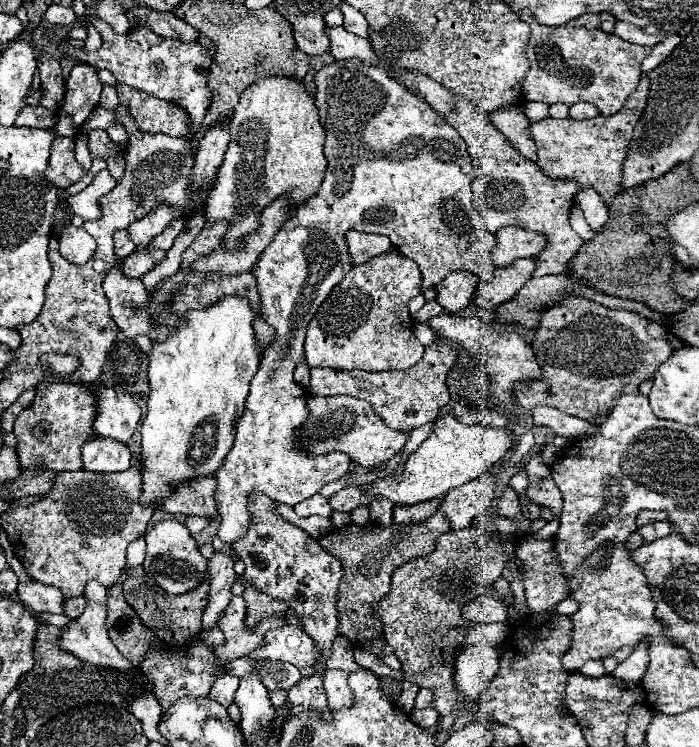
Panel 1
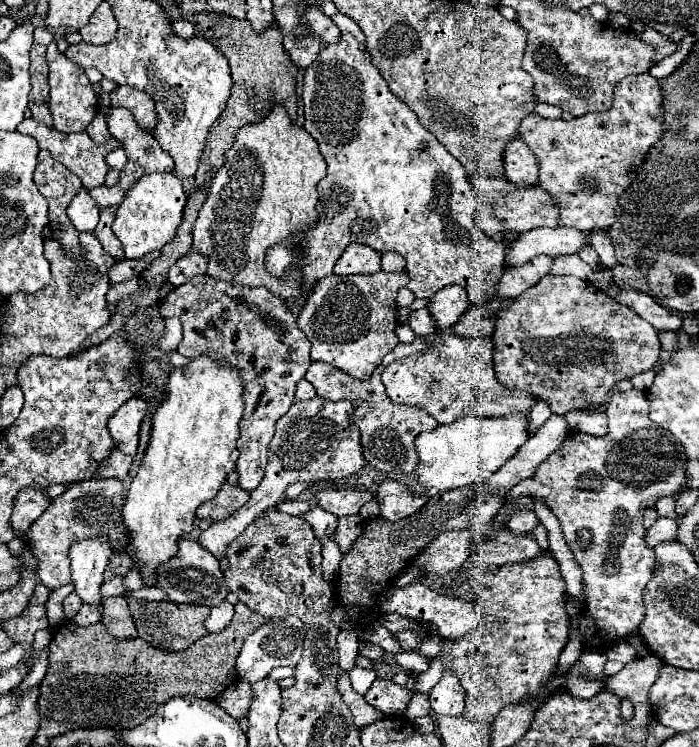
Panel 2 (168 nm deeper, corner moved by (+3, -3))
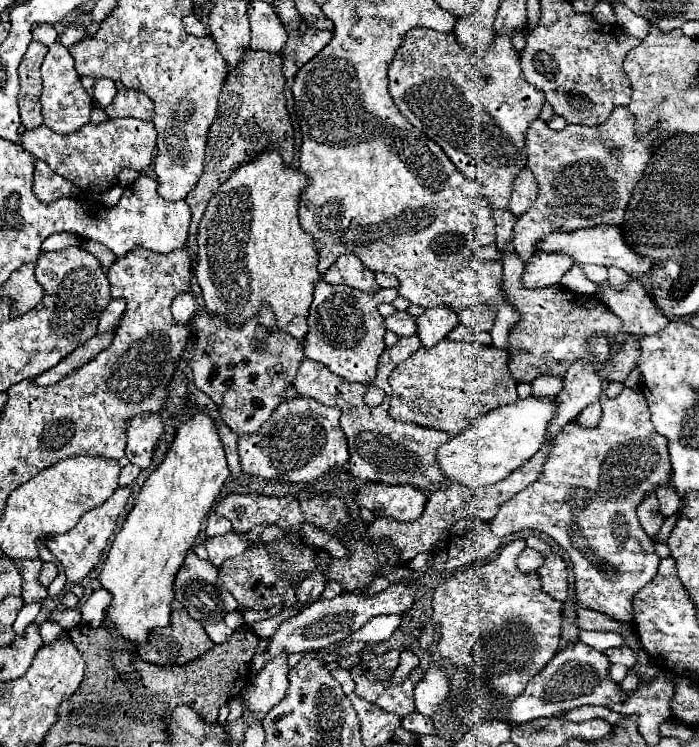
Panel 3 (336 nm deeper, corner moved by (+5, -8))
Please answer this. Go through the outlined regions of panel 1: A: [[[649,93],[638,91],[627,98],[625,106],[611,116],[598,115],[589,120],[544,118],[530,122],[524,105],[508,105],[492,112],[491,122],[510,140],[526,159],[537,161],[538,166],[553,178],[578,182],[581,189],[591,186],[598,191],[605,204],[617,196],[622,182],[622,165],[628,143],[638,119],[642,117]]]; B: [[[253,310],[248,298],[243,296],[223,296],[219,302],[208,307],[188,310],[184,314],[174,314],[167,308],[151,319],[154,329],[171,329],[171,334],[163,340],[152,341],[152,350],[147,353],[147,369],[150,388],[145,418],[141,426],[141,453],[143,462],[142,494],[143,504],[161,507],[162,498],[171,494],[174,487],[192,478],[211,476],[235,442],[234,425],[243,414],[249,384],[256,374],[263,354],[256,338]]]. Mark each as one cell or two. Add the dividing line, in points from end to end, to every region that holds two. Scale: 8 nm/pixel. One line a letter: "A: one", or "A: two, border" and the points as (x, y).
A: two, border (530, 122), (529, 129), (536, 149), (537, 160)
B: one

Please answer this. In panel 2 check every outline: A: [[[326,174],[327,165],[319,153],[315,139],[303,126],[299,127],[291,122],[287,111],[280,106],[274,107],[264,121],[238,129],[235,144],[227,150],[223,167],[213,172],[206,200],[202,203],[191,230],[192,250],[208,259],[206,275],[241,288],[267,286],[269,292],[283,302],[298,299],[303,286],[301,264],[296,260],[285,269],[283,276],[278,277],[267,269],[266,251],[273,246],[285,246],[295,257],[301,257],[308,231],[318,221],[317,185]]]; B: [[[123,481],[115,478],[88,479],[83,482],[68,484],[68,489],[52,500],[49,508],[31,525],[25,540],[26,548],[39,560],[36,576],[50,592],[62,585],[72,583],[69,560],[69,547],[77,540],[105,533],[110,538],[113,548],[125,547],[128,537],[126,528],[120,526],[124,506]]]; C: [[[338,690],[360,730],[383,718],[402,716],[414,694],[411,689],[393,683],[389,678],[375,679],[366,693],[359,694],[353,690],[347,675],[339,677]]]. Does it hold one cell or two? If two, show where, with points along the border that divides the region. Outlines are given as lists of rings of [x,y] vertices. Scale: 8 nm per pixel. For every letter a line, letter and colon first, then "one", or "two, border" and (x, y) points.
A: one
B: one
C: two, border (364, 694), (364, 698), (374, 708), (377, 708), (387, 716)

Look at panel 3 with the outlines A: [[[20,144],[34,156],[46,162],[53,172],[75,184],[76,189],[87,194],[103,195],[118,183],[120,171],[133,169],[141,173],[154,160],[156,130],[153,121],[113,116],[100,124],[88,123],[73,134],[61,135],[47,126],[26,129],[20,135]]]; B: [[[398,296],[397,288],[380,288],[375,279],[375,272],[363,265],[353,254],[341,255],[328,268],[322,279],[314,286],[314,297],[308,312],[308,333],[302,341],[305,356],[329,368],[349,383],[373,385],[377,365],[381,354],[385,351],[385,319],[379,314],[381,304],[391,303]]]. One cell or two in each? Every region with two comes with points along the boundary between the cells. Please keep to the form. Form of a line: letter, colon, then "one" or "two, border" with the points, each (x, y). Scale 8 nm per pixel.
A: one
B: two, border (321, 279), (328, 283), (349, 285), (354, 288), (363, 289), (366, 292), (380, 289)

